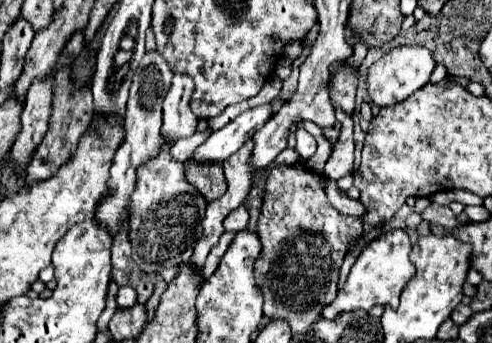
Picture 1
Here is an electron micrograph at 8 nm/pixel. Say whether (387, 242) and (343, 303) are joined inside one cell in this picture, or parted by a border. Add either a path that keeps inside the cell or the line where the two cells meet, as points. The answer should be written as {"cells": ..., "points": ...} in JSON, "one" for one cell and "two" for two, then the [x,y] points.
{"cells":"one","points":[[359,294]]}

